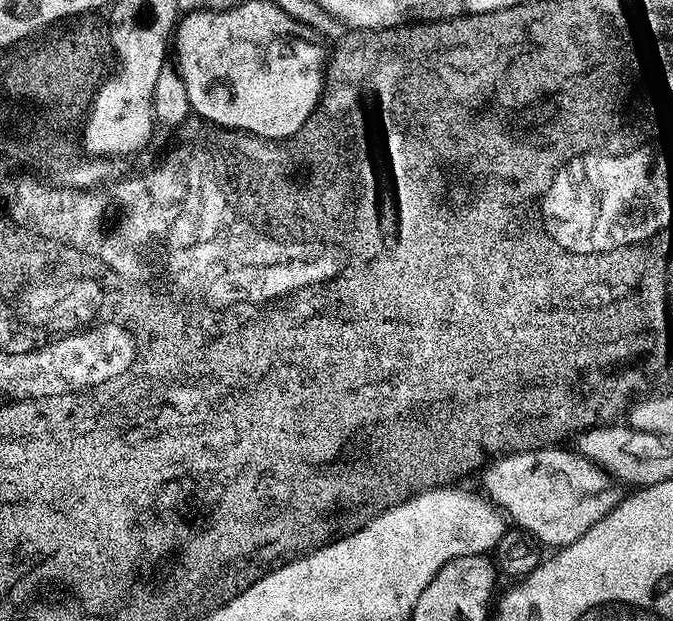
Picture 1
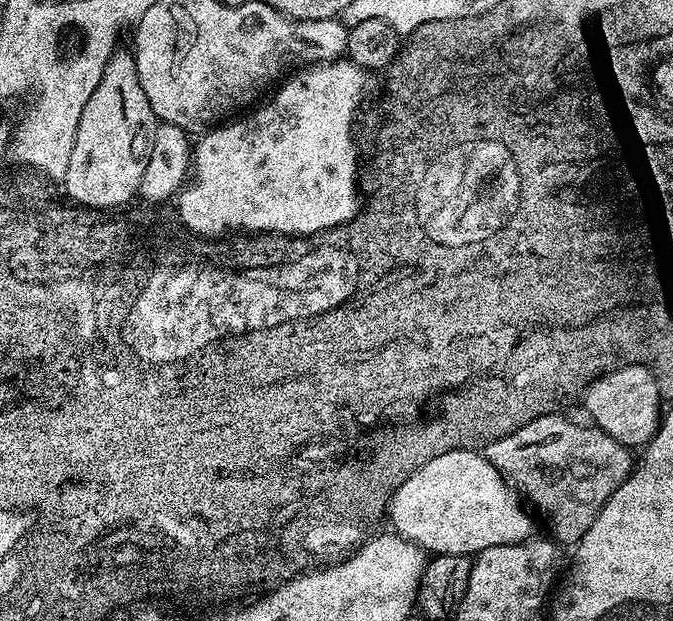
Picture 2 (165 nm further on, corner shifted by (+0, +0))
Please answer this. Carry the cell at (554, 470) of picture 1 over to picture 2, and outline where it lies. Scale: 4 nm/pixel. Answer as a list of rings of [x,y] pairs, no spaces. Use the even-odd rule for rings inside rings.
[[[466,448],[438,454],[438,458],[430,458],[426,466],[414,470],[414,474],[398,486],[390,505],[391,527],[427,553],[438,556],[472,558],[490,546],[531,540],[534,536],[531,515],[519,491],[493,466],[487,455]]]

